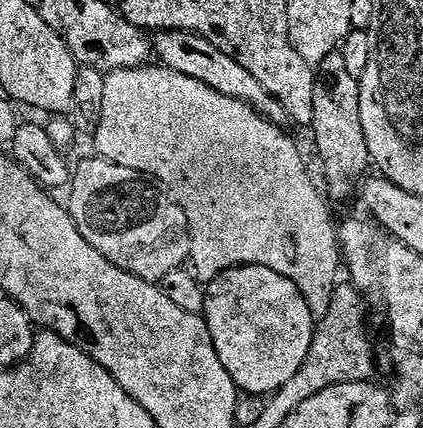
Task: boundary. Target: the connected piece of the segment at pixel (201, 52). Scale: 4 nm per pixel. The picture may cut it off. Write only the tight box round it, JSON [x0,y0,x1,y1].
[152,30,289,127]

